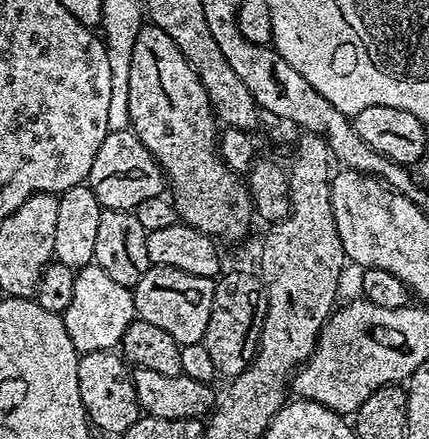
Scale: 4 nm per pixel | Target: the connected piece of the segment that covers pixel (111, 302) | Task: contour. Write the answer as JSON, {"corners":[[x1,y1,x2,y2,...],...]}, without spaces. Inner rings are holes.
{"corners":[[92,263,76,272,73,299,61,316,65,331,69,331,69,339,73,339,73,347,81,355,115,349,123,344,125,327,136,320,135,294,128,286,116,283,100,265]]}

